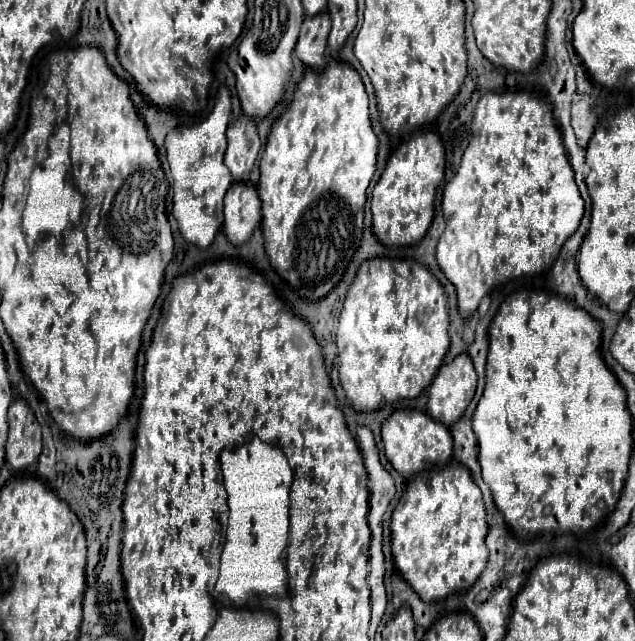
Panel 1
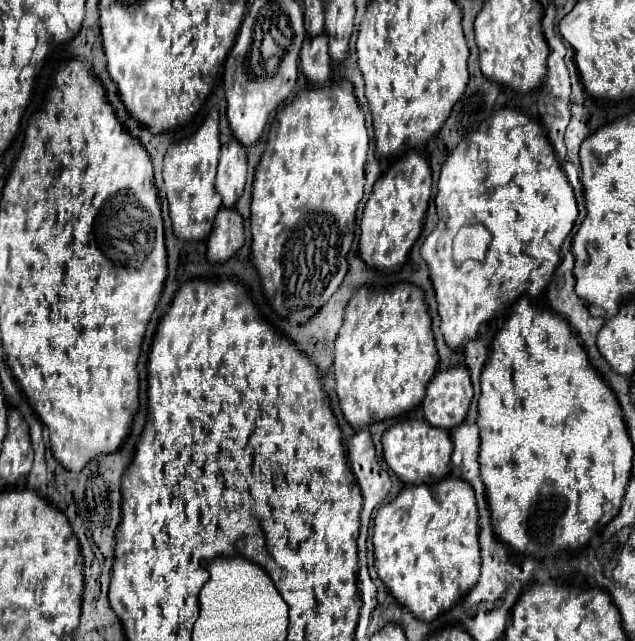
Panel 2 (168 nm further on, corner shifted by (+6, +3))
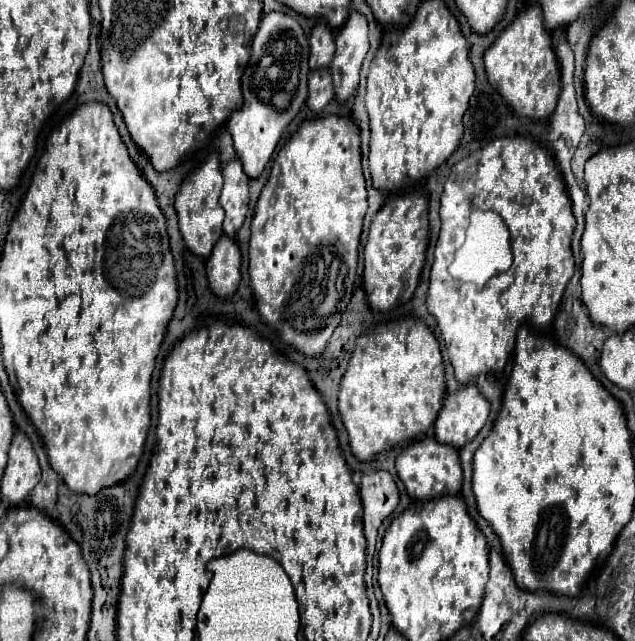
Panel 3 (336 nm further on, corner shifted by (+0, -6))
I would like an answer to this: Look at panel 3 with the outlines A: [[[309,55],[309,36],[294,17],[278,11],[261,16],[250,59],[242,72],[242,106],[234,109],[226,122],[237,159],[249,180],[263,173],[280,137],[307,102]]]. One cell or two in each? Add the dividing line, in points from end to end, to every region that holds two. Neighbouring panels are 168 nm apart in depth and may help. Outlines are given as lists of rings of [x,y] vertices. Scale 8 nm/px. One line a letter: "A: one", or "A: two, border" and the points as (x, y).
A: one

